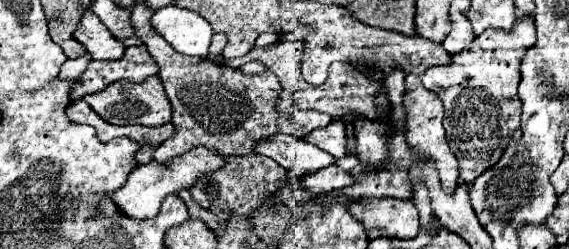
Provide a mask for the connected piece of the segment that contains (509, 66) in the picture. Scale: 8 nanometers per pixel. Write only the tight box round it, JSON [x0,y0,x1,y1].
[422,16,536,184]

